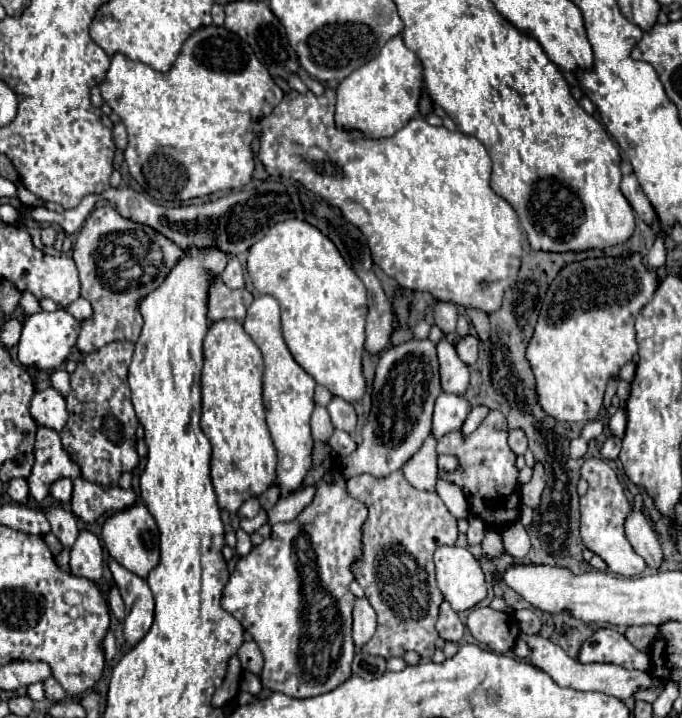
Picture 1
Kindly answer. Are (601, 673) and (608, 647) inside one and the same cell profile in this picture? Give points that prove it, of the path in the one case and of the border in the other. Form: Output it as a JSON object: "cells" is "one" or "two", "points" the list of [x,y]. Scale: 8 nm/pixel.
{"cells":"two","points":[[578,659],[583,664],[609,663],[616,664],[627,670],[650,671]]}

